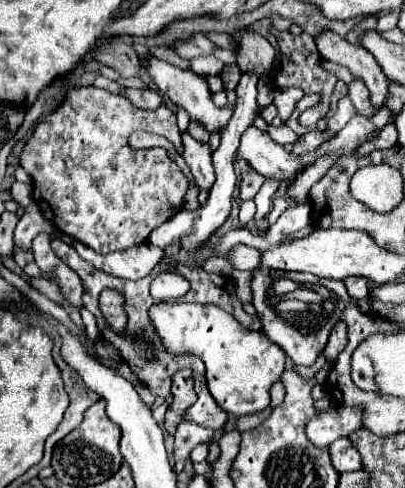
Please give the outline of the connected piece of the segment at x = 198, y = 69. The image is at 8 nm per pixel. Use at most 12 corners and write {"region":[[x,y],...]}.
{"region":[[197,56],[189,68],[201,76],[215,76],[223,62],[215,56]]}

